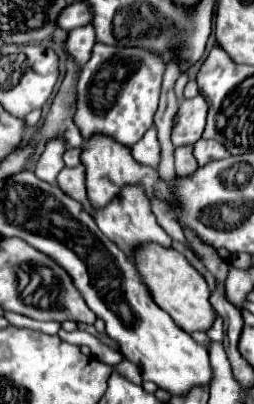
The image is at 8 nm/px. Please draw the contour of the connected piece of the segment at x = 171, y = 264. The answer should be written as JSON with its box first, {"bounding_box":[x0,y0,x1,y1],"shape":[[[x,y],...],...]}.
{"bounding_box":[133,244,217,334],"shape":[[[147,244],[145,248],[141,248],[141,252],[137,252],[133,262],[135,262],[141,278],[145,280],[153,300],[175,320],[175,324],[179,328],[193,334],[193,332],[207,332],[213,326],[217,314],[213,312],[213,306],[209,302],[211,290],[209,290],[205,278],[185,260],[183,254],[179,254],[177,250],[171,250],[171,248]]]}

